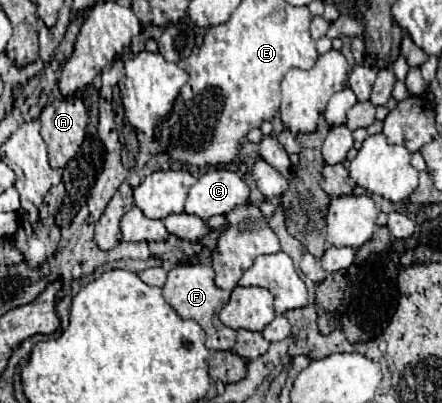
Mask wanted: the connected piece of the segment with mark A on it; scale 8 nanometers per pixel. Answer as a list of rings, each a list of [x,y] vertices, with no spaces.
[[[79,98],[53,100],[41,112],[41,136],[49,148],[51,168],[65,168],[83,144],[87,128],[87,108]]]

